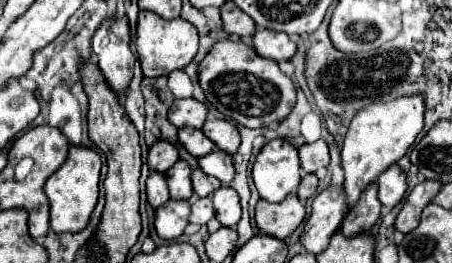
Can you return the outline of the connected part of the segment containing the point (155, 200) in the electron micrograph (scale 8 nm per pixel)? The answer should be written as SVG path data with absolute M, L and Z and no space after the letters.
M151 172L147 178L147 200L153 208L159 208L169 200L169 188L163 172Z

